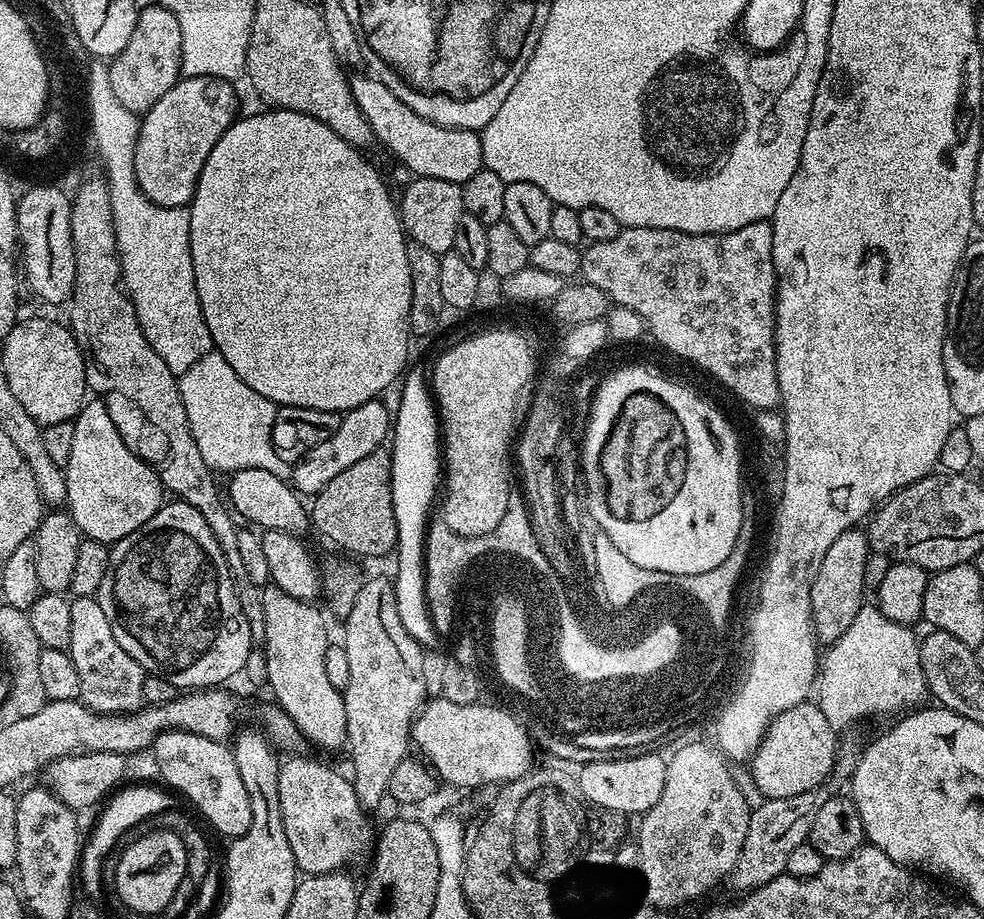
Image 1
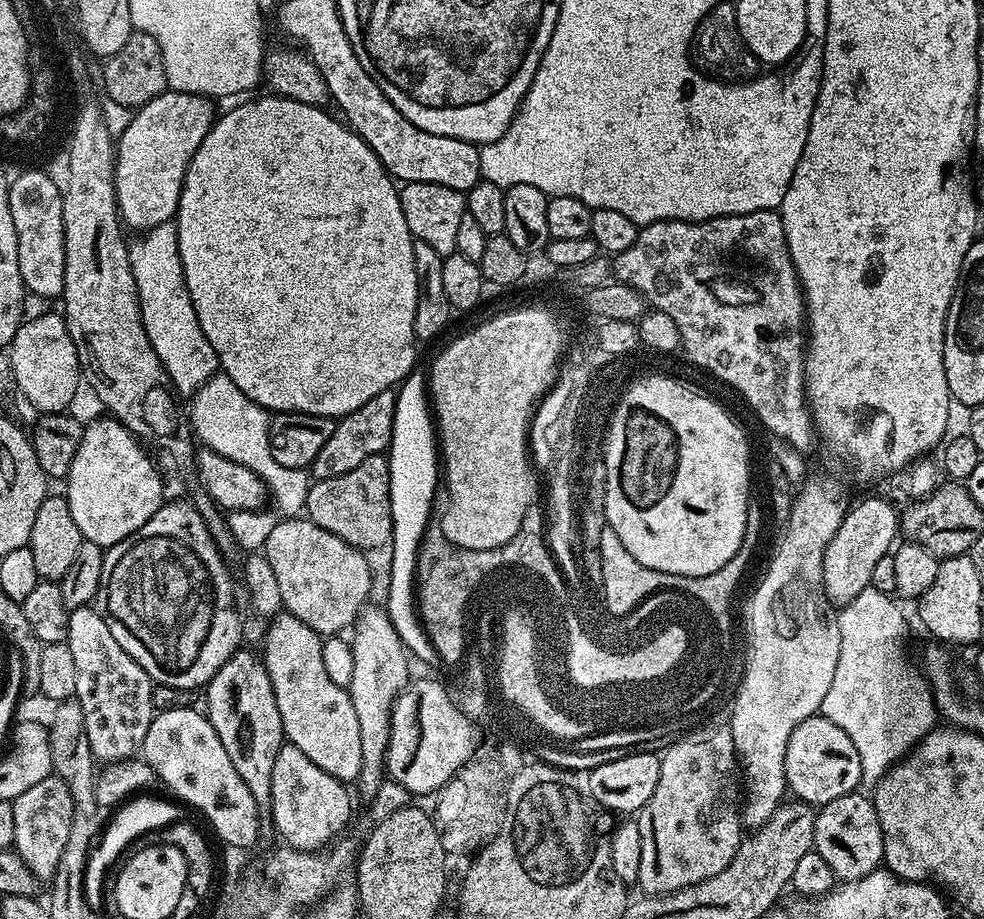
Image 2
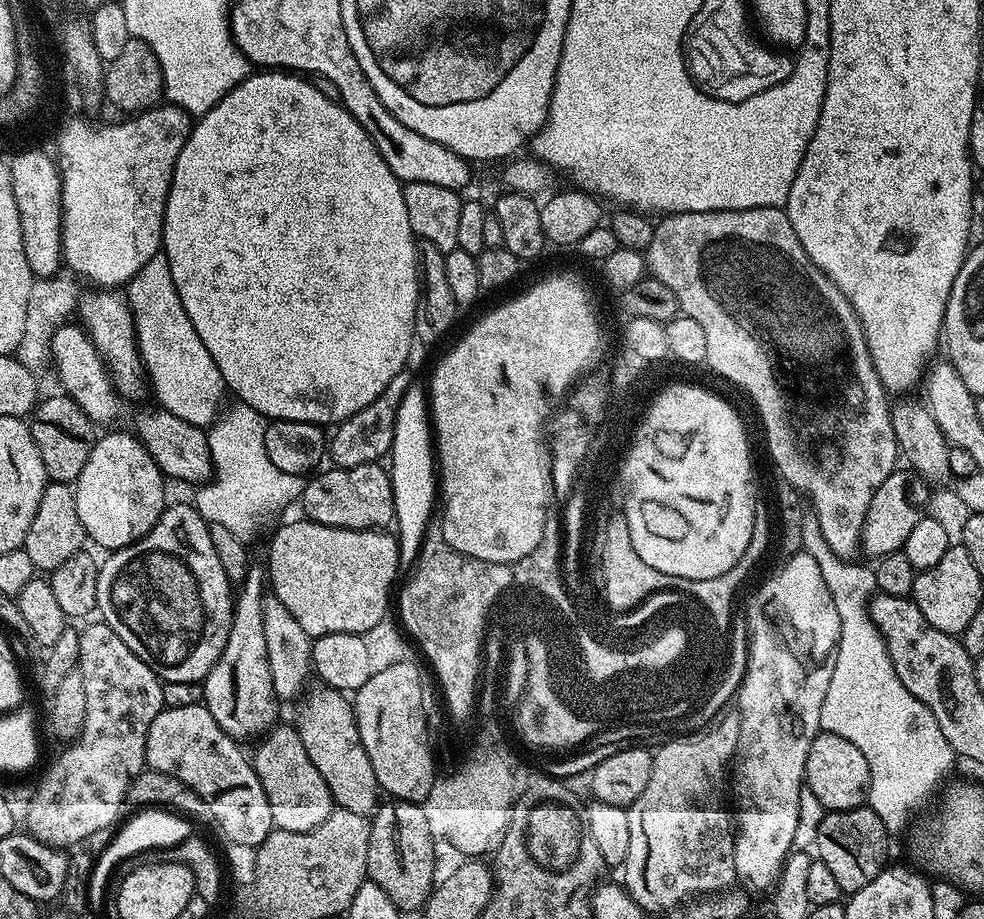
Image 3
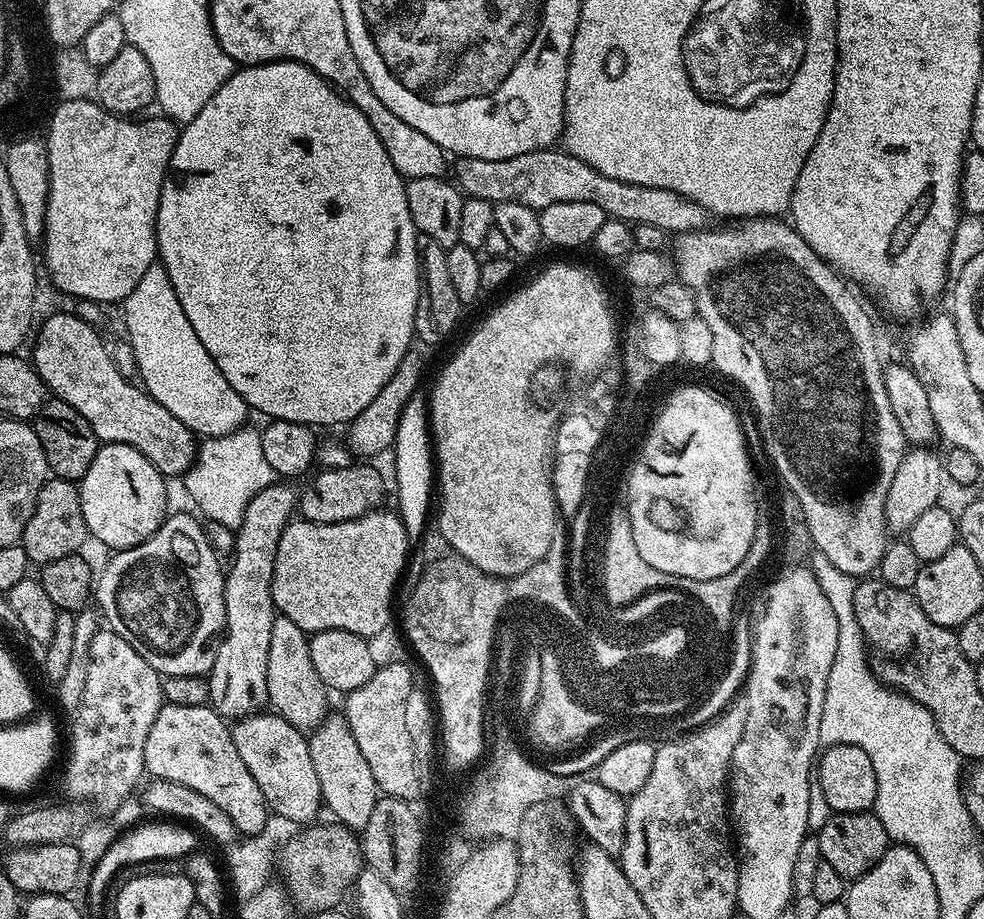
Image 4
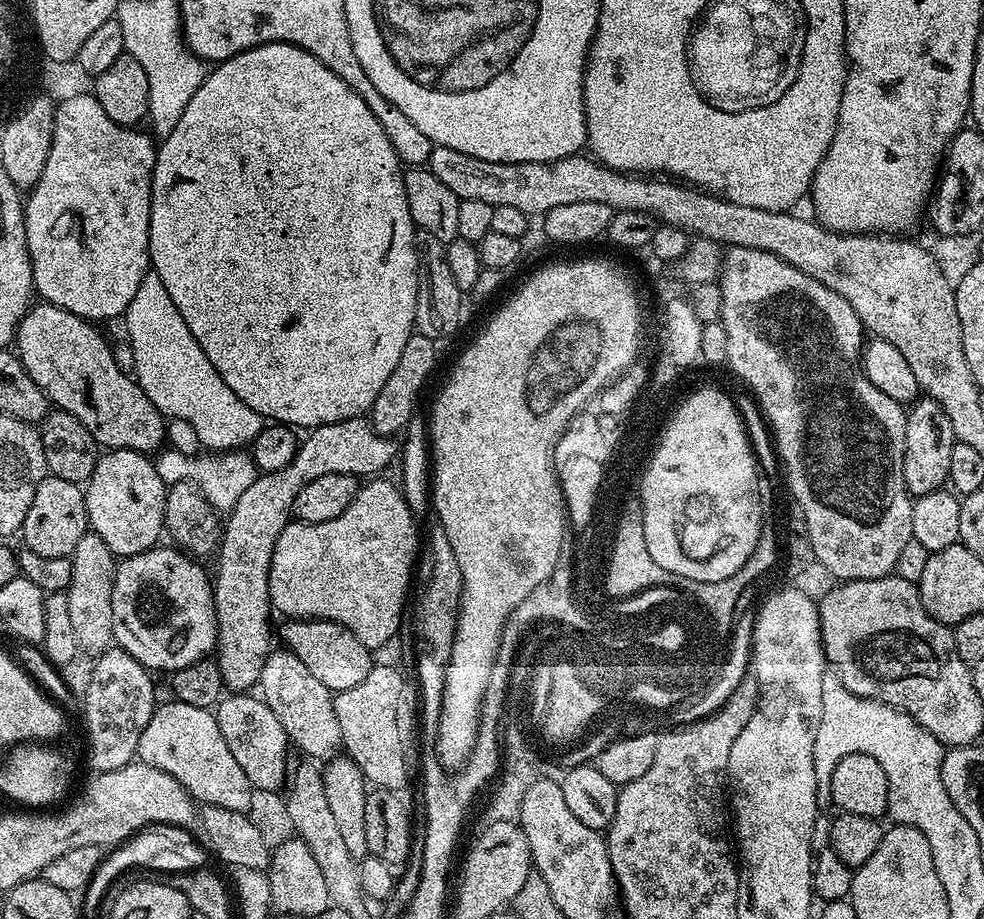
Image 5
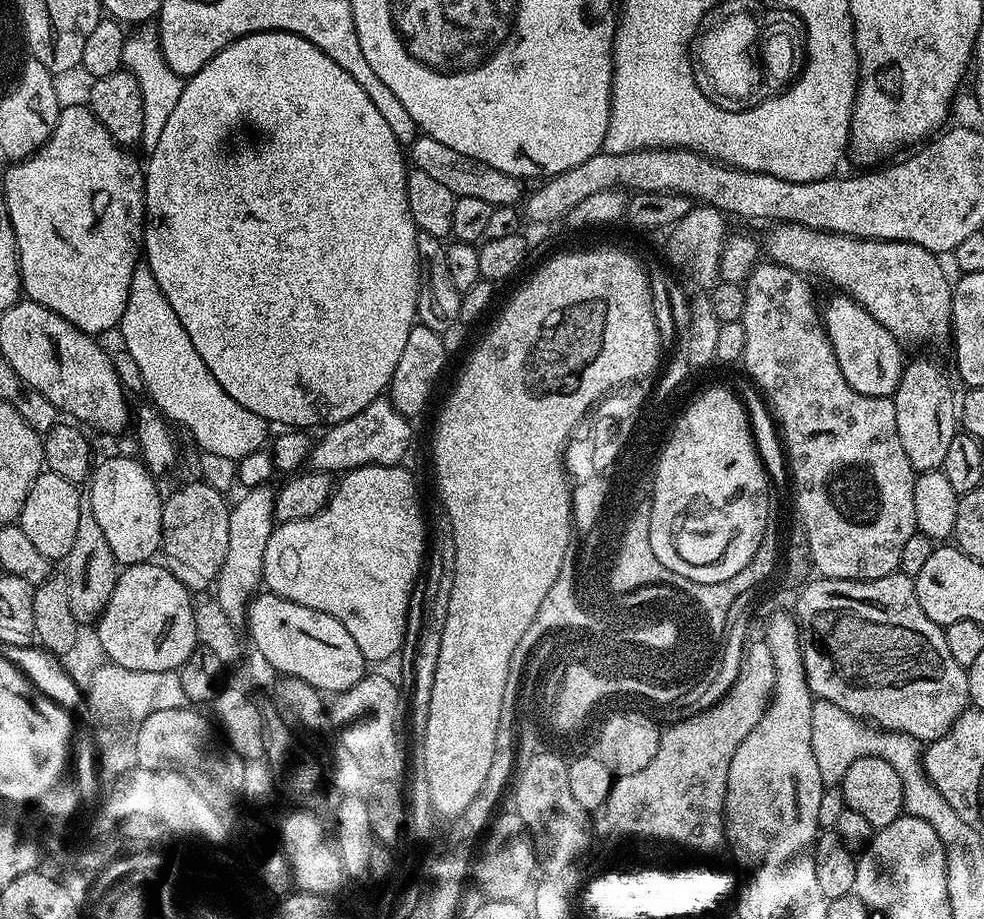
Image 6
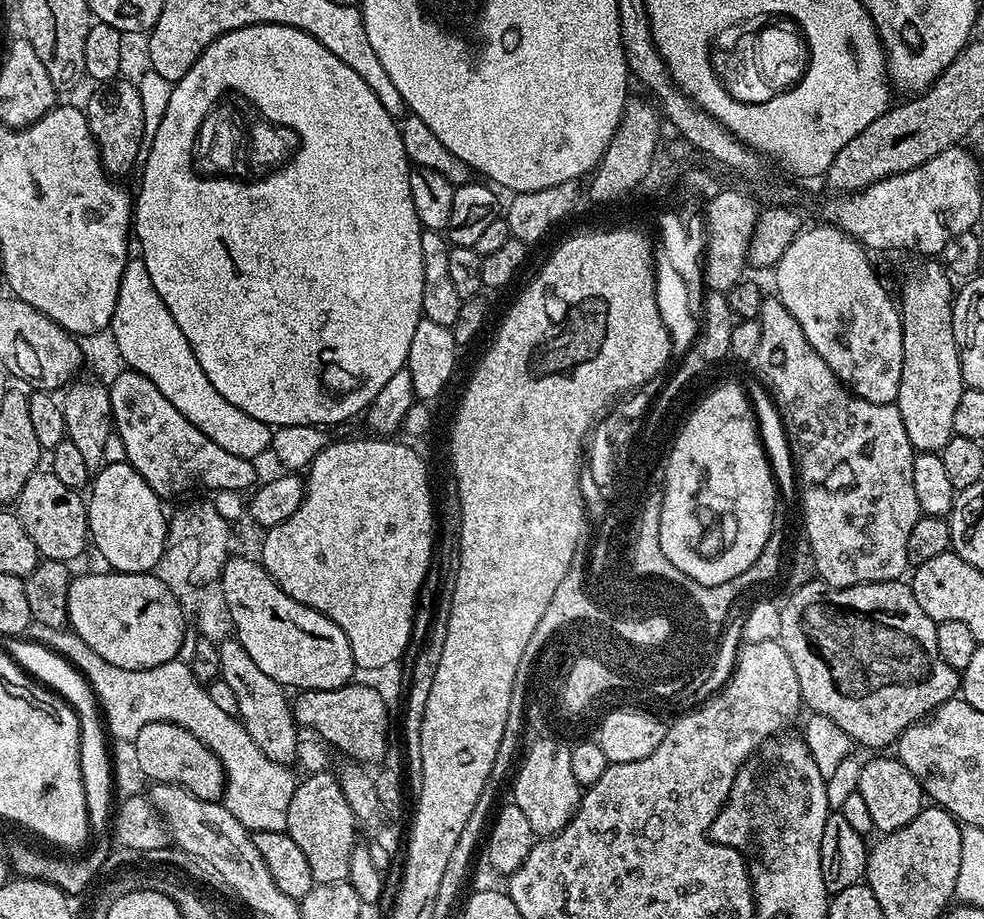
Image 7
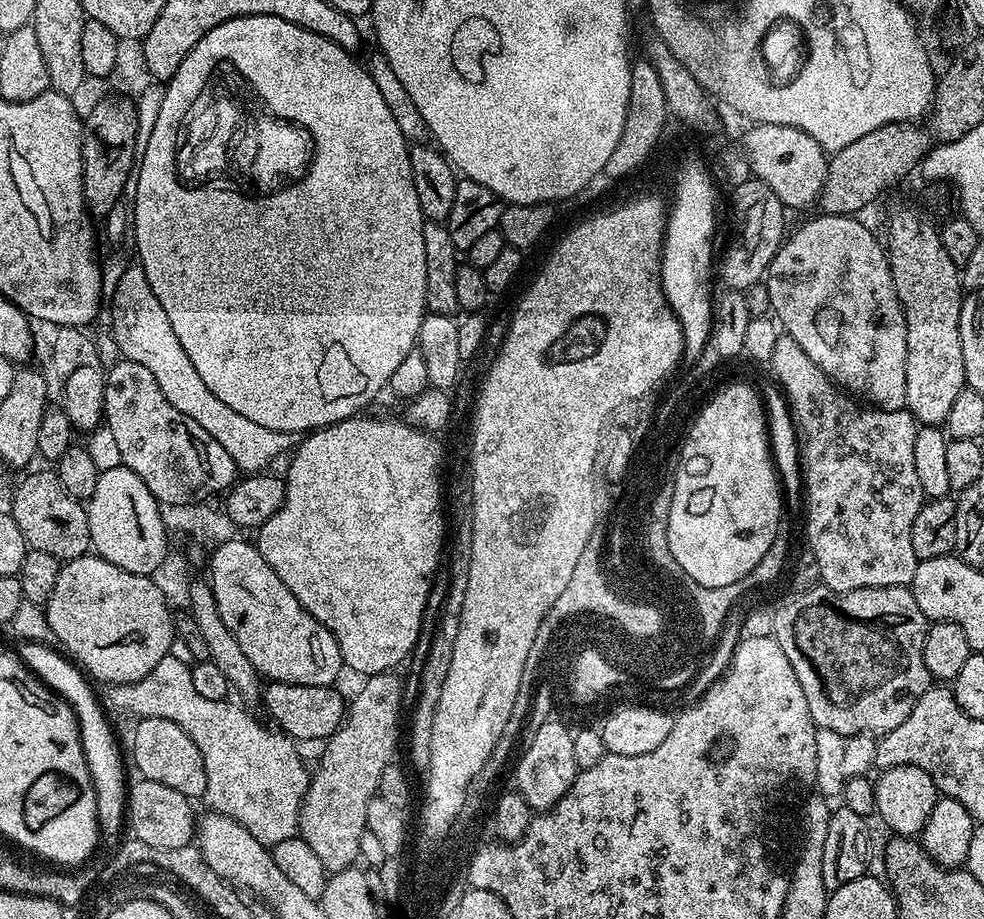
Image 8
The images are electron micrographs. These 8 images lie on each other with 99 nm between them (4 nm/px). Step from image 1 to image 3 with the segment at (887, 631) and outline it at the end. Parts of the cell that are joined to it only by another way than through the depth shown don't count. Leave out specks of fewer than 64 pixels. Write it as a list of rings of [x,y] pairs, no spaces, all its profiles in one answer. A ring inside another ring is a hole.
[[[808,514],[801,519],[801,542],[803,551],[809,552],[818,562],[818,570],[822,570],[822,578],[834,598],[834,606],[840,619],[840,643],[836,645],[834,674],[830,674],[830,686],[826,689],[826,698],[820,711],[820,727],[830,734],[838,734],[838,738],[846,738],[846,742],[854,742],[858,750],[862,750],[862,758],[866,758],[868,767],[867,807],[882,818],[889,833],[902,827],[908,811],[931,790],[932,786],[947,772],[954,761],[954,753],[946,738],[942,738],[942,730],[938,730],[938,718],[930,714],[930,710],[921,700],[914,698],[906,686],[898,678],[894,666],[890,662],[888,647],[884,644],[884,635],[879,626],[872,620],[870,601],[877,595],[876,574],[871,567],[859,568],[848,563],[826,542],[826,534],[822,534],[822,526],[815,514]]]

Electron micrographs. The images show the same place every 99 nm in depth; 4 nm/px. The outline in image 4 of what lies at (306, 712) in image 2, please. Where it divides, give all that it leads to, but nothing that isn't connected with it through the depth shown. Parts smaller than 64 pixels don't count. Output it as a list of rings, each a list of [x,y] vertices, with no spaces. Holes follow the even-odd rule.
[[[343,715],[326,716],[323,723],[311,731],[308,749],[314,770],[317,771],[321,801],[325,809],[328,808],[332,812],[331,817],[337,823],[352,831],[362,832],[370,820],[371,811],[374,810],[380,794],[370,766],[367,765],[362,750],[358,749],[358,742],[350,733]]]

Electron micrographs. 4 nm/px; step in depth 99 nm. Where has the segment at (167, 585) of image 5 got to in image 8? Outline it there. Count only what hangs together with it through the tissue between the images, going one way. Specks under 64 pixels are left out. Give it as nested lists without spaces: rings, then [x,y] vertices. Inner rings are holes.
[[[95,554],[61,563],[58,582],[54,582],[46,613],[55,643],[93,681],[101,680],[105,686],[132,684],[146,678],[154,666],[173,651],[172,642],[177,639],[173,609],[169,607],[151,576],[130,574]]]

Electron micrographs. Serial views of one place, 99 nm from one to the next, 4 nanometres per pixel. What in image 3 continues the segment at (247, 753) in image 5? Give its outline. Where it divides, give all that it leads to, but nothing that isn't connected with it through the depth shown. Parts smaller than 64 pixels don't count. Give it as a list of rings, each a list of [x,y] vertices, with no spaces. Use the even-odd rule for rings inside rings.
[[[273,727],[261,741],[263,744],[254,755],[254,767],[270,802],[273,825],[291,832],[309,832],[326,822],[332,813],[332,792],[322,774],[314,768],[297,729],[280,727]]]

